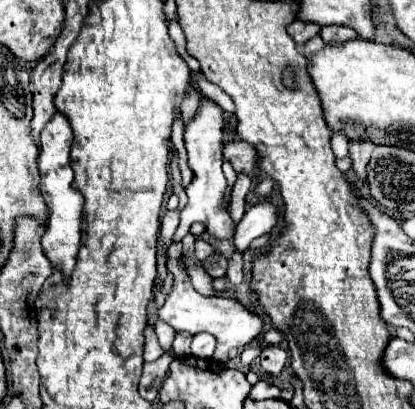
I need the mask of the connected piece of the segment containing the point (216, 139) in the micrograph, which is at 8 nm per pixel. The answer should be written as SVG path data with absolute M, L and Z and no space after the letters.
M204 101L196 117L188 123L184 129L184 143L188 151L188 165L194 173L192 183L186 187L188 193L188 203L180 211L180 222L174 236L174 242L180 242L184 235L190 232L190 227L194 223L204 223L206 233L212 239L232 239L236 223L232 221L228 209L226 209L226 187L228 181L222 173L222 145L224 145L224 113L214 101Z

